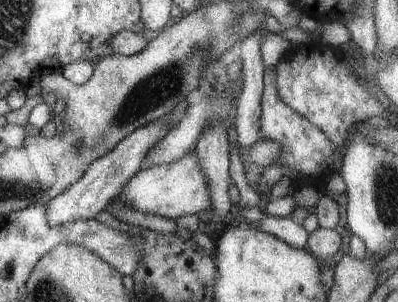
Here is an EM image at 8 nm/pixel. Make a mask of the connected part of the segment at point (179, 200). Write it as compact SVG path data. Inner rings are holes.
M194 151L187 152L187 155L168 164L139 169L125 182L119 197L124 206L132 210L138 210L142 214L155 214L162 218L174 219L198 213L200 210L207 212L211 206L205 176Z

